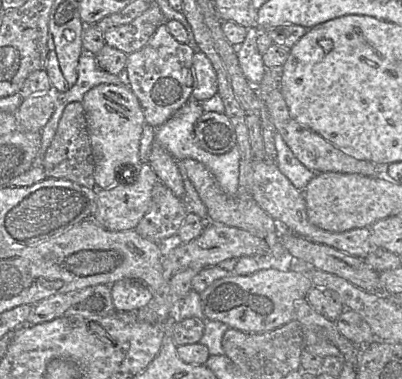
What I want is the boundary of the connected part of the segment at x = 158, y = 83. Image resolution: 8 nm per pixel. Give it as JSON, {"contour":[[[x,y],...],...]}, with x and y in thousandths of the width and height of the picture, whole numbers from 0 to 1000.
{"contour":[[[405,63],[358,124],[316,145],[313,187],[323,232],[346,264],[366,327],[396,335],[478,259],[483,140],[473,119],[440,111]]]}

